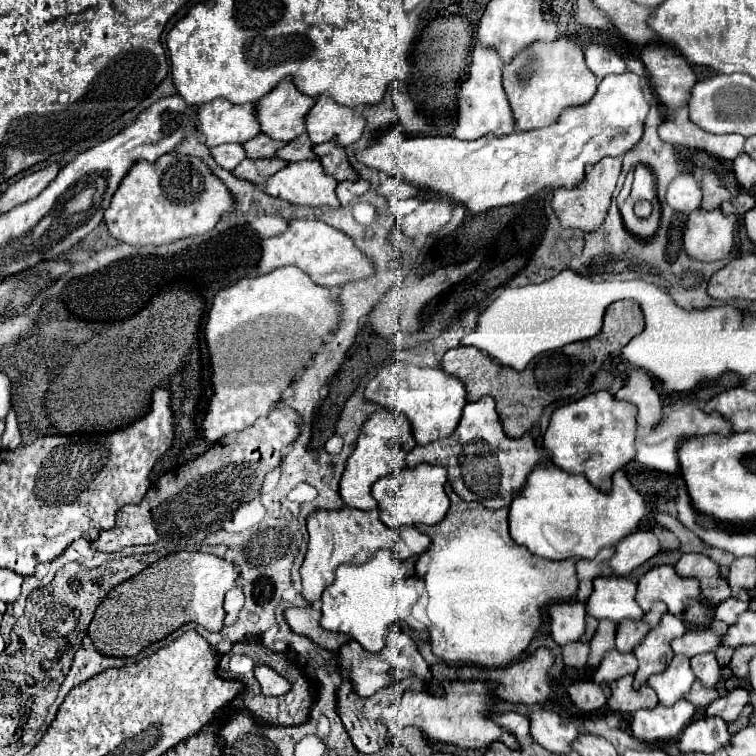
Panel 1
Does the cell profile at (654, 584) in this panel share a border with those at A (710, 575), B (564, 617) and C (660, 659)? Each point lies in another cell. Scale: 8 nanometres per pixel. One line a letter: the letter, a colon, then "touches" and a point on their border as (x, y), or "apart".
A: touches (689, 577)
B: apart
C: touches (673, 613)

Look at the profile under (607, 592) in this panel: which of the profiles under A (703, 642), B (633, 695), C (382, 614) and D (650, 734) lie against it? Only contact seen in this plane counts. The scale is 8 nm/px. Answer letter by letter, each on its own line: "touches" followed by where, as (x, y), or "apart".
A: apart
B: apart
C: apart
D: apart

